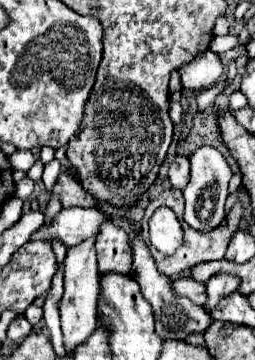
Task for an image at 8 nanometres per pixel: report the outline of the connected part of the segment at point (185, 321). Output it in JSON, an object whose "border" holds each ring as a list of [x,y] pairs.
{"border":[[[140,236],[134,238],[134,264],[132,264],[132,274],[136,278],[136,282],[140,284],[142,296],[150,302],[152,310],[154,310],[154,318],[156,318],[156,332],[162,336],[162,340],[174,338],[174,340],[182,340],[188,332],[204,332],[210,326],[210,318],[206,316],[206,312],[192,304],[186,298],[176,298],[172,288],[170,288],[170,278],[160,274],[156,270],[154,258],[150,254],[150,248],[144,244],[144,240]]]}

